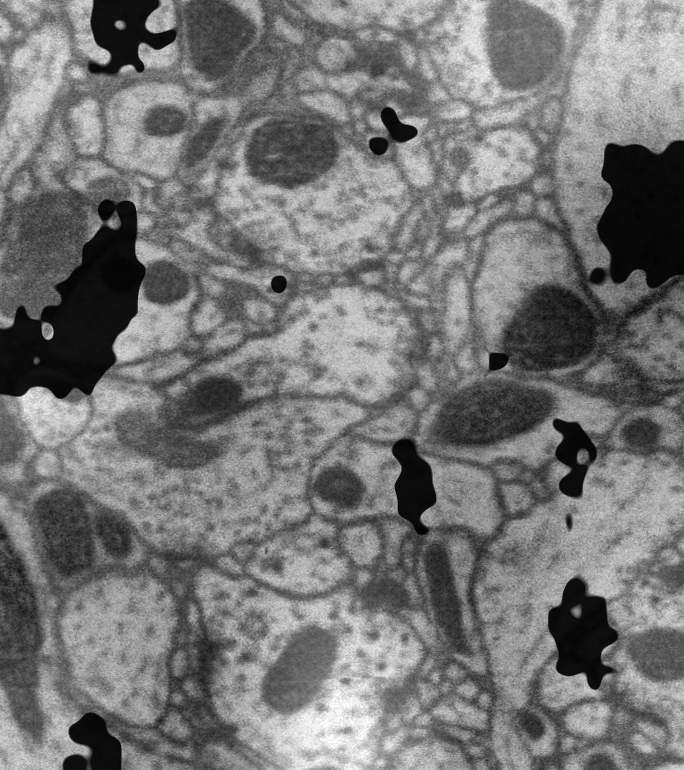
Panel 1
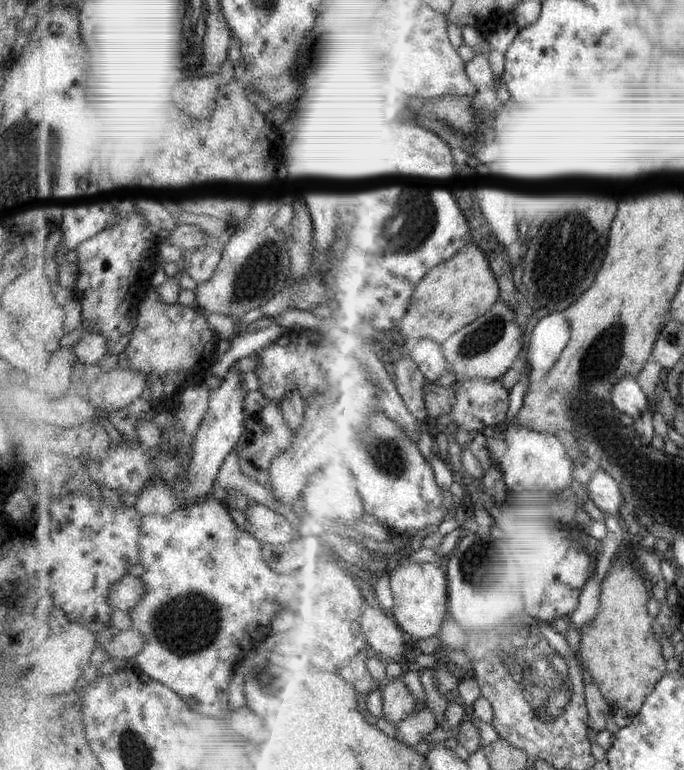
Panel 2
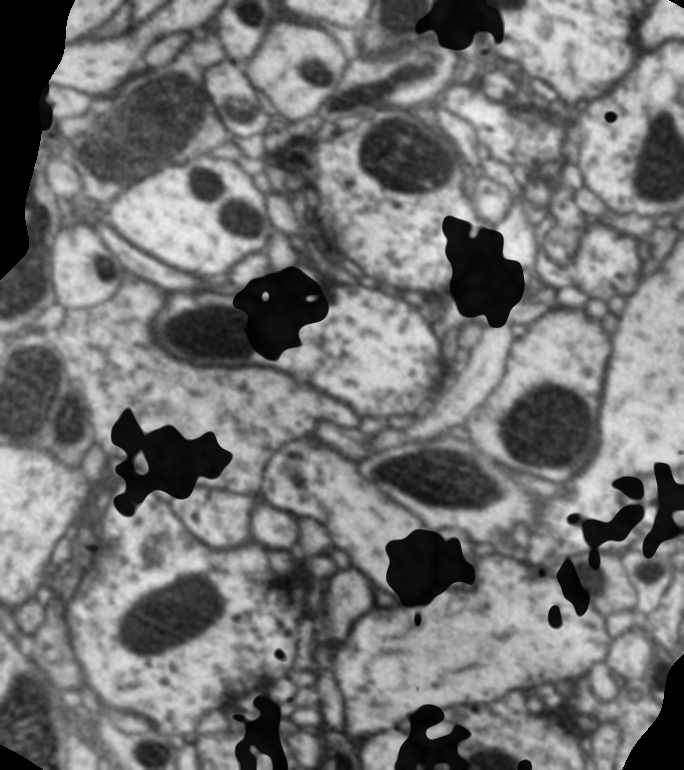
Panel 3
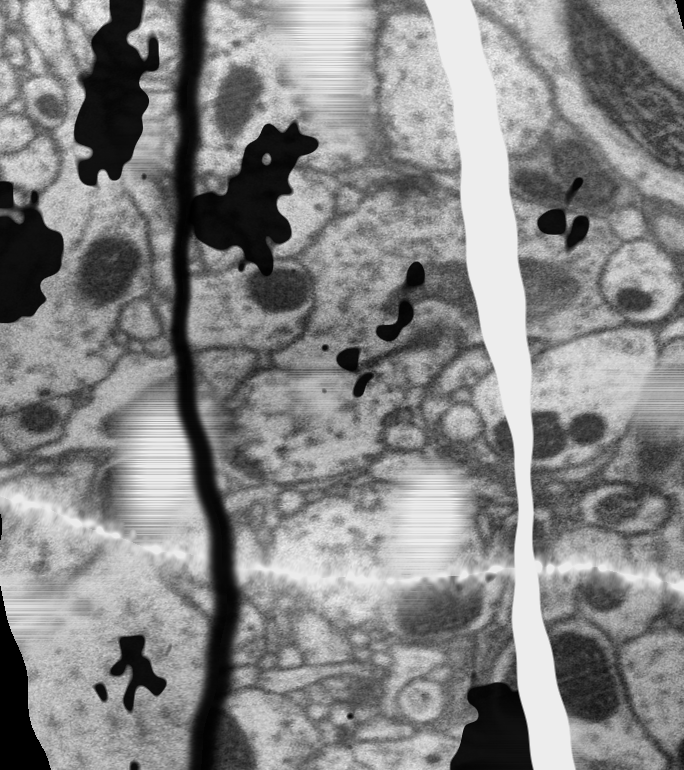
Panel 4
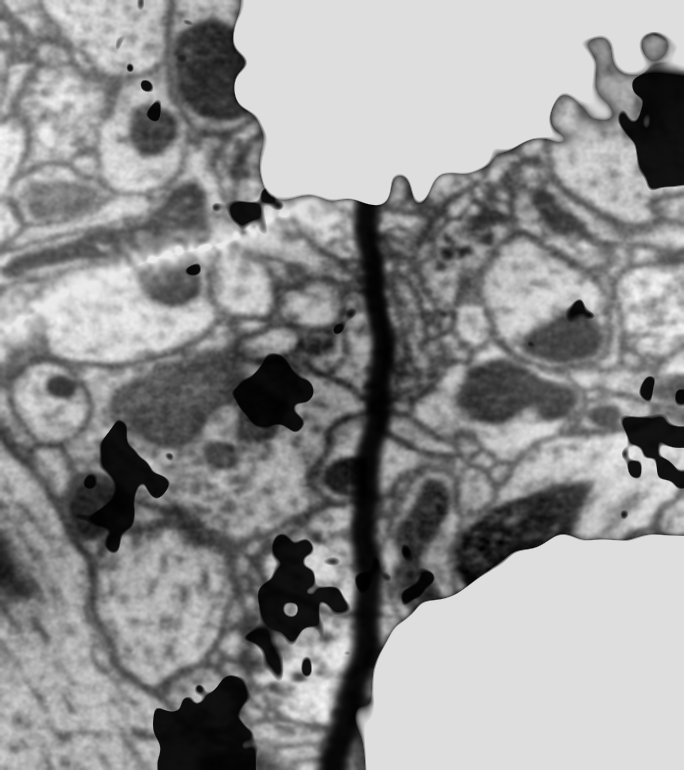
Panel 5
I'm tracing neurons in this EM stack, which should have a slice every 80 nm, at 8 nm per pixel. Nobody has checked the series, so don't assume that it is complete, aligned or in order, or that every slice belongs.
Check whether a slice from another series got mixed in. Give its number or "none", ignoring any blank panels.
2

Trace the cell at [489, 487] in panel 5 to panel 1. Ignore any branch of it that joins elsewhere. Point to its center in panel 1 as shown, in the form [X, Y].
[517, 499]

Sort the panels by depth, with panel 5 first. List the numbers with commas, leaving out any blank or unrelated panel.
5, 4, 1, 3

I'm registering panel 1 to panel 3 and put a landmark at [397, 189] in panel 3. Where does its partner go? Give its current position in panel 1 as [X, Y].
[297, 186]

